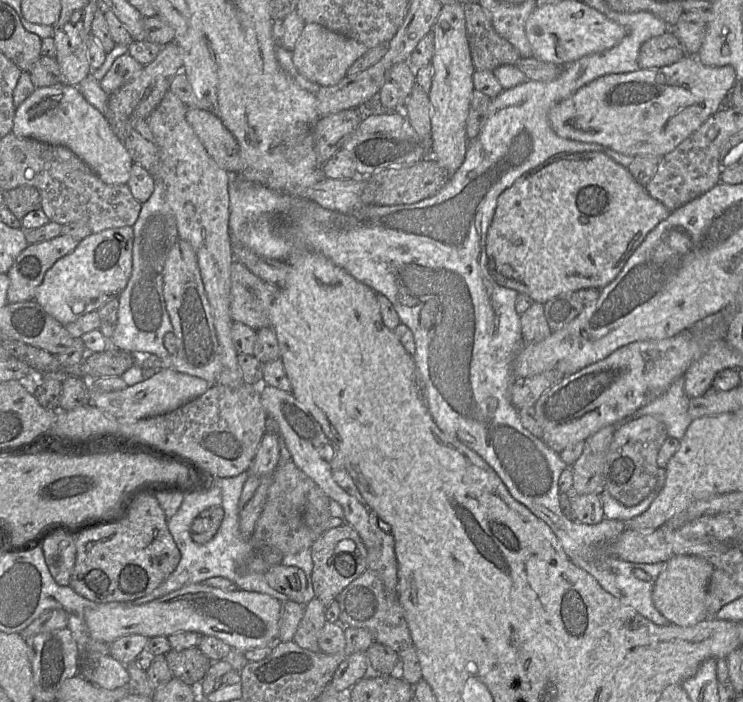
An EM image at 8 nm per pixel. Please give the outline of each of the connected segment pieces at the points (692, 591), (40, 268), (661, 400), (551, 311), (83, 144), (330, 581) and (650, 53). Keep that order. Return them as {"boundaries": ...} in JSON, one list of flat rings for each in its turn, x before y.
{"boundaries":[[[677,555,666,562,659,574,652,593,657,610,671,624,683,627,693,626,708,618,705,598,714,566,704,558,693,555]],[[61,234,47,241,28,244,7,272,10,279,7,303,34,300,35,291,47,270,58,259,71,253,80,241]],[[681,376,664,394,640,408,625,421,633,421,645,415,652,415,665,424,669,437,680,441,693,421,688,412,691,399,686,395,684,385,685,378]],[[567,292,543,304,544,316,551,332,557,332,571,323,584,309,577,292]],[[56,84,35,88,16,108,11,132,17,137,69,148,106,184,128,183,133,164,128,150,104,115,83,97,76,86]],[[348,523,327,529,311,546,314,596,326,608,341,591,367,569,367,548,357,531]],[[669,28,665,33,642,44,638,63,642,69,659,68,671,65,685,55,688,54,673,30]]]}

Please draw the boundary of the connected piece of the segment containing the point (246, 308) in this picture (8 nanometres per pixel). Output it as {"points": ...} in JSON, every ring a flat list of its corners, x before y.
{"points":[[235,261,230,274,230,315,233,321,257,331,270,327,270,308,278,288]]}

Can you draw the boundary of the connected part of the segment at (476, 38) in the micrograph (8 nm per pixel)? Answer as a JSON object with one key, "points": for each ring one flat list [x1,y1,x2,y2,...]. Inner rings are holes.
{"points":[[463,1,467,39,475,69,493,72,502,65,515,65,521,58,517,49,493,28,488,13,478,3]]}

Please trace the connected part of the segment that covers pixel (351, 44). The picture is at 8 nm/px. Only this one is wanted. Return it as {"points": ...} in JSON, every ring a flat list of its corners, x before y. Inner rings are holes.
{"points":[[306,23,292,51,292,61,297,71,306,79,321,87,334,86,346,76,348,68,368,50,361,42,319,24]]}

